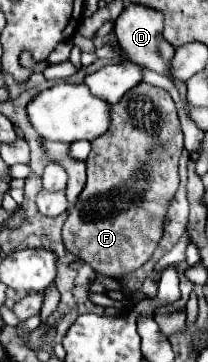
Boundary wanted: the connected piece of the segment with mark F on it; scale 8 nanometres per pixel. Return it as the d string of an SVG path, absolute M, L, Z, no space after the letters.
M141 81L127 91L119 103L111 105L111 123L107 133L97 137L87 157L87 183L63 225L63 245L69 253L91 265L97 273L123 279L145 265L161 235L167 209L179 187L179 157L183 153L183 131L169 91Z

